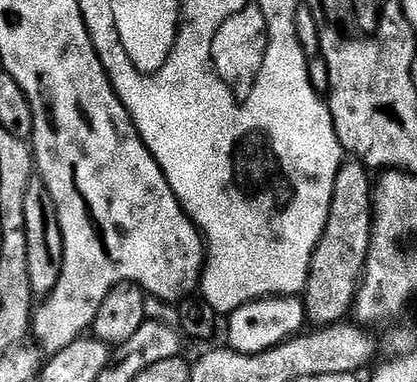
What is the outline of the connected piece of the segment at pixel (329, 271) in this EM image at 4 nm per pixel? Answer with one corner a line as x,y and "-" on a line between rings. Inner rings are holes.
356,159
346,160
335,175
327,227
323,227
323,235
311,255
309,278
303,294
305,315
310,326
340,325
348,318
345,317
348,313
354,312
373,234
374,186
371,181
369,185
369,176
370,170

